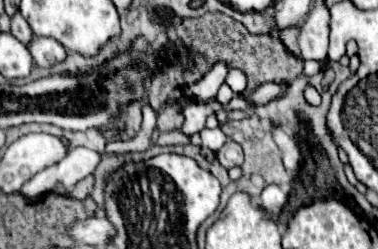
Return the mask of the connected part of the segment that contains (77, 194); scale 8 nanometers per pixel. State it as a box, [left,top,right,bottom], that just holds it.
[72,175,94,199]

